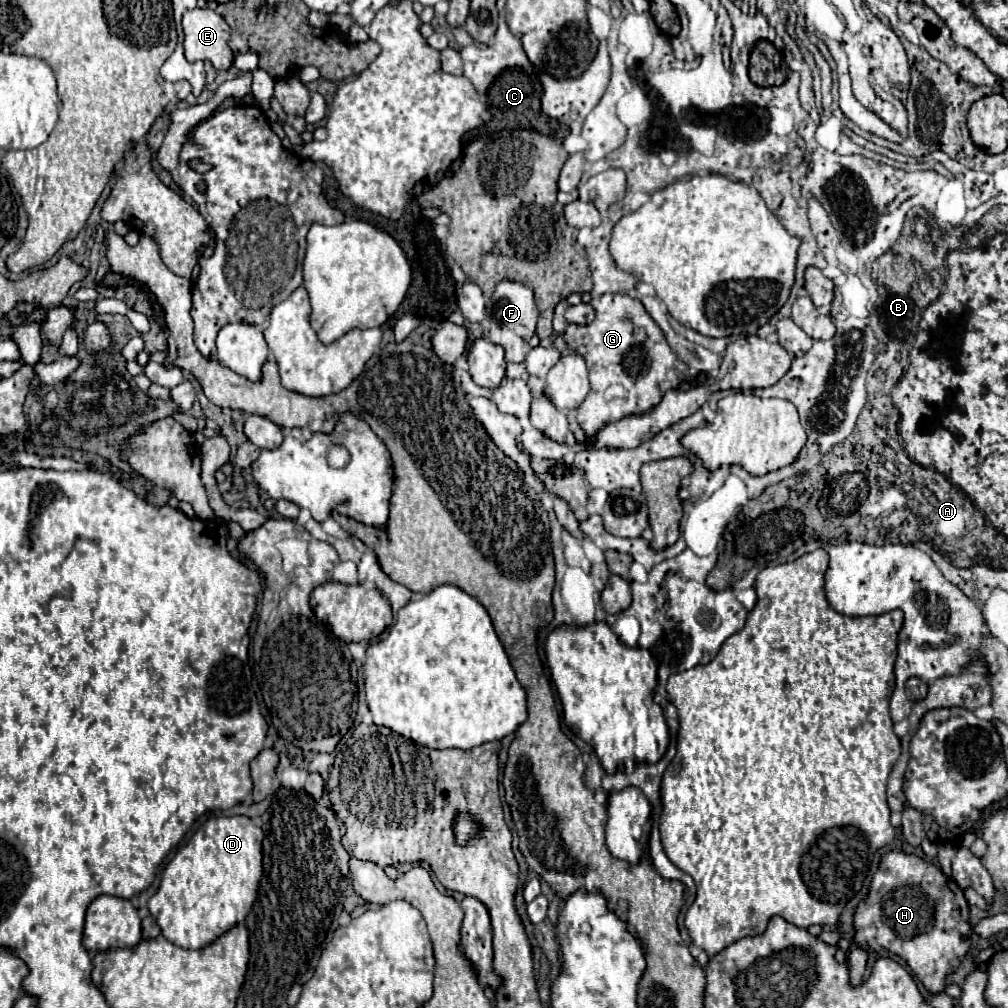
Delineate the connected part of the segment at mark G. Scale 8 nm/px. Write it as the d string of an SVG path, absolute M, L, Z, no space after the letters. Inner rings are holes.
M604 294L590 302L596 318L588 326L568 324L564 342L578 352L590 370L590 392L578 408L578 424L594 436L606 424L626 416L642 416L652 410L660 398L688 378L688 366L668 346L658 324L648 316L644 304L628 294Z

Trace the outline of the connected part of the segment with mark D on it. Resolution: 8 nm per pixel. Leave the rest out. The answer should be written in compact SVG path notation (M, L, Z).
M216 816L176 852L158 892L148 900L166 940L180 948L204 948L246 918L262 878L262 838L262 830L246 816Z

